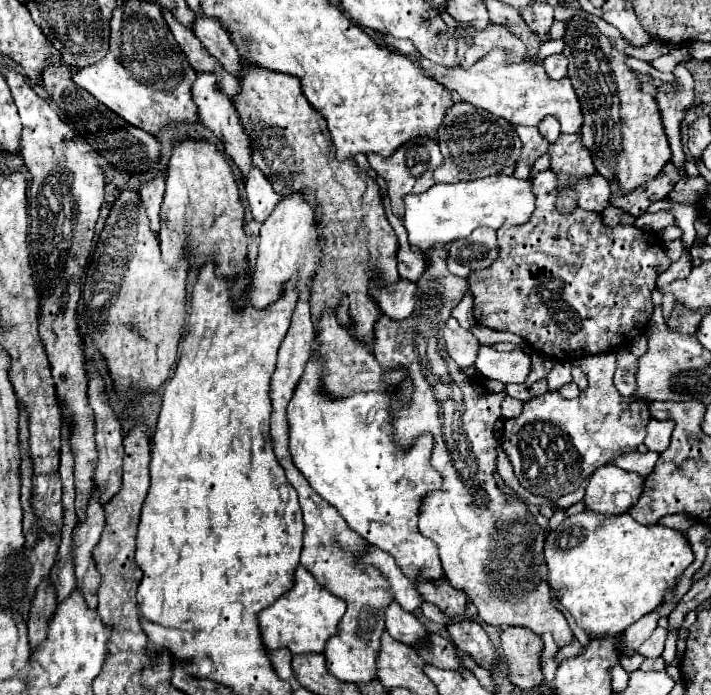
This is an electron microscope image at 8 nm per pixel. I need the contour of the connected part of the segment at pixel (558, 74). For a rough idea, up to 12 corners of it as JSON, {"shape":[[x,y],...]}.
{"shape":[[548,55],[542,61],[552,79],[566,77],[566,57]]}

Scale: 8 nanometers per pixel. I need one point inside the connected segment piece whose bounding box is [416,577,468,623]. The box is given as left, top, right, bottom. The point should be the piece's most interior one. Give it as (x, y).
(452, 601)

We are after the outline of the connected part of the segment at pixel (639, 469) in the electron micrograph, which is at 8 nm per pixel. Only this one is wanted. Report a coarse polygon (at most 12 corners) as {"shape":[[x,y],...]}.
{"shape":[[632,453],[616,459],[616,467],[648,477],[658,455]]}

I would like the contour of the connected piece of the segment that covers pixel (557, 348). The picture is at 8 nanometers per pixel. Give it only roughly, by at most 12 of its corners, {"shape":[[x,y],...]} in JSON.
{"shape":[[536,209],[468,277],[476,323],[556,361],[648,327],[662,245]]}

